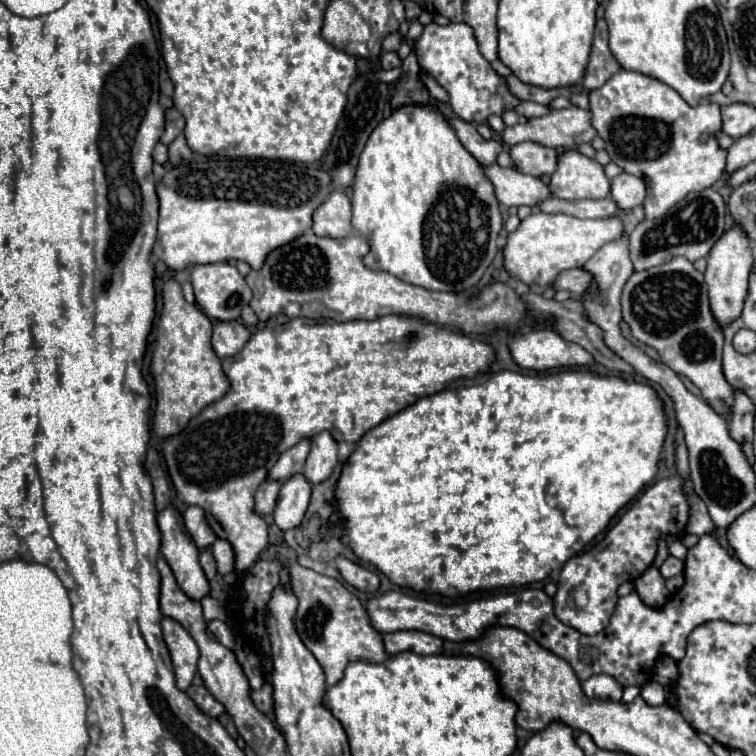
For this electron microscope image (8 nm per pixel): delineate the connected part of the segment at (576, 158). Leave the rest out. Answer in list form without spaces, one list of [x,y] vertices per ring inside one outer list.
[[[566,150],[558,156],[558,168],[552,174],[548,188],[552,196],[564,200],[598,200],[610,194],[610,180],[598,162],[576,150]]]

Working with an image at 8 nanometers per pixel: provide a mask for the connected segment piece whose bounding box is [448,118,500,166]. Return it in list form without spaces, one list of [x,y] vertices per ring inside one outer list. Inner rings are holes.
[[[448,118],[450,126],[454,128],[458,140],[462,142],[462,146],[480,162],[480,164],[496,164],[496,156],[500,152],[500,144],[494,140],[484,140],[478,132],[476,126],[470,122],[464,122],[460,118]]]

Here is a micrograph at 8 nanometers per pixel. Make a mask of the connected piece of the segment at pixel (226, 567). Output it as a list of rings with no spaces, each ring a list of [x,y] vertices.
[[[216,540],[214,546],[214,558],[216,558],[216,564],[218,564],[218,572],[220,574],[230,574],[234,572],[234,552],[232,552],[232,546],[230,542],[226,540]]]

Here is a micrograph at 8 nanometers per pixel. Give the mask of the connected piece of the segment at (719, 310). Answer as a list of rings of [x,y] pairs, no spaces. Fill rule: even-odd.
[[[734,226],[728,230],[712,248],[708,256],[708,268],[706,268],[706,284],[708,284],[708,296],[710,296],[710,310],[720,328],[726,328],[738,314],[742,314],[742,306],[746,300],[748,290],[748,276],[754,266],[754,256],[750,242],[740,226]]]

